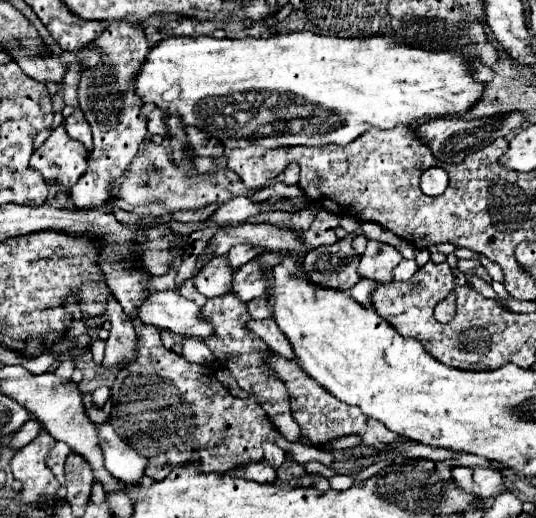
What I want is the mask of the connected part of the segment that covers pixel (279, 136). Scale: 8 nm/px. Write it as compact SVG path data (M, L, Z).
M293 32L293 34L273 34L269 38L243 38L243 40L229 40L229 38L171 38L159 42L155 48L149 50L149 56L135 80L135 88L141 100L153 102L157 108L169 114L179 114L185 124L197 126L207 134L221 140L227 148L243 148L243 146L263 146L263 148L283 148L283 146L325 146L325 144L339 144L345 146L355 138L363 136L369 128L395 128L397 124L415 124L421 118L451 118L463 116L469 112L479 100L485 90L483 82L473 78L473 66L469 64L467 56L453 50L421 50L397 44L393 38L387 36L367 36L367 38L337 38L337 36L319 36L311 32Z

